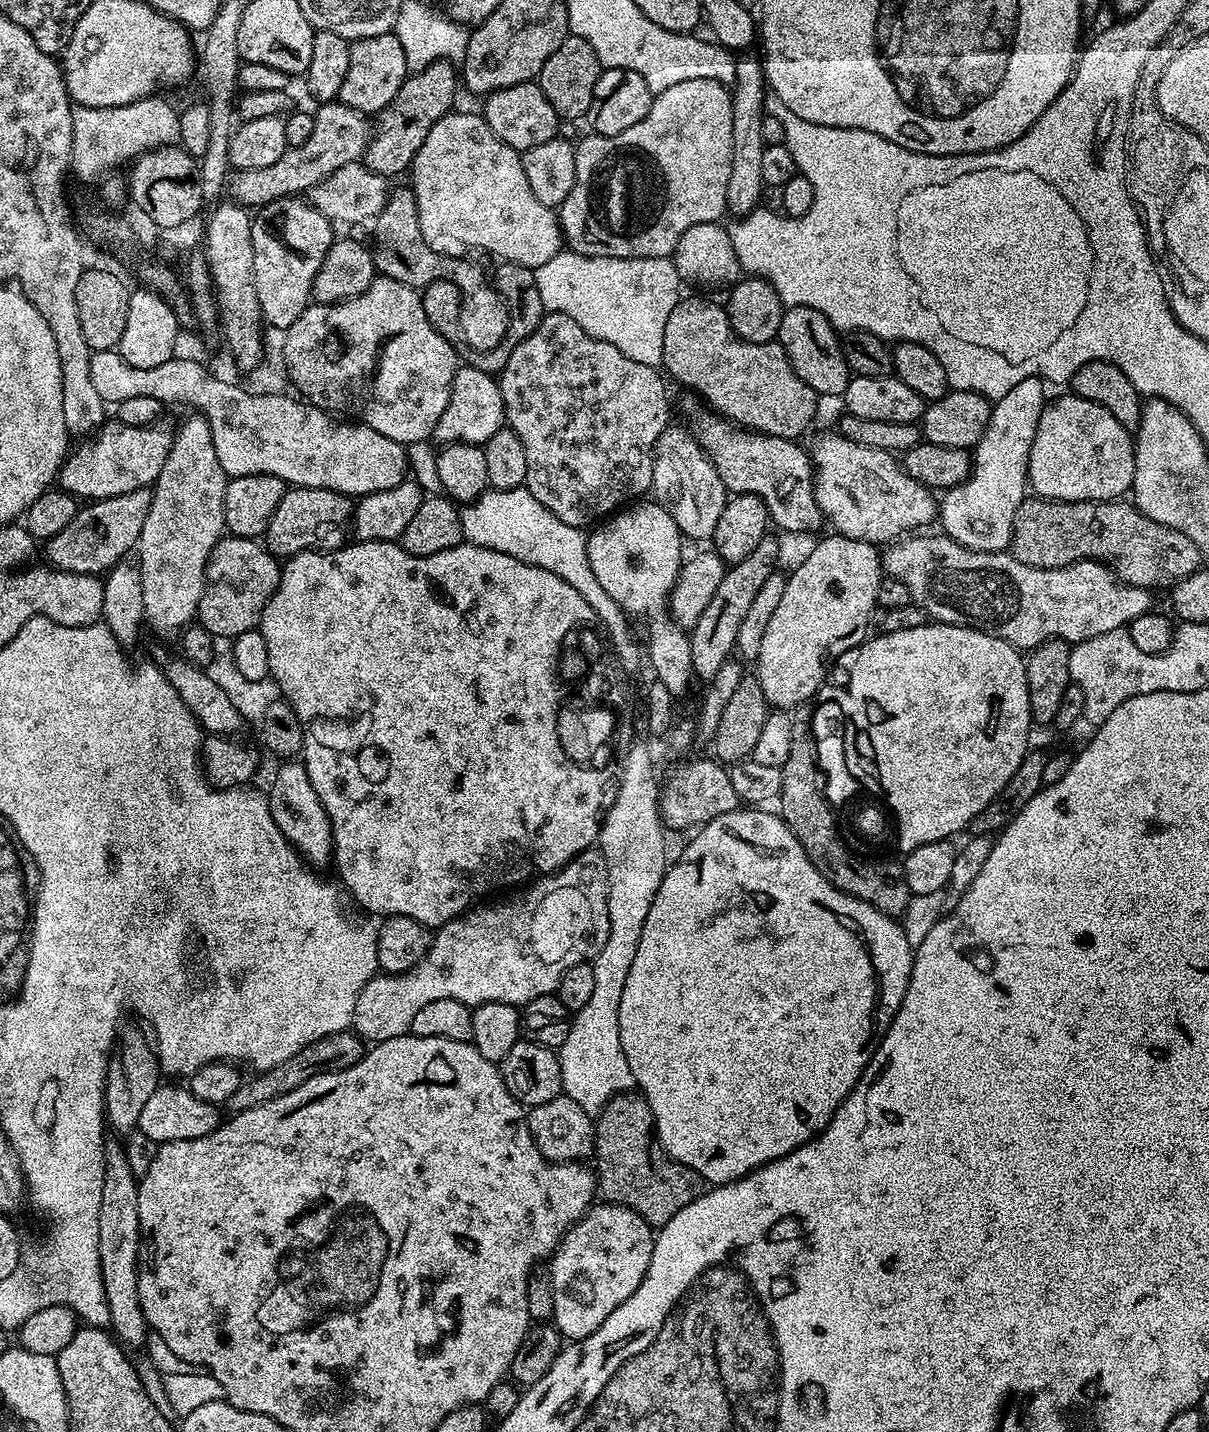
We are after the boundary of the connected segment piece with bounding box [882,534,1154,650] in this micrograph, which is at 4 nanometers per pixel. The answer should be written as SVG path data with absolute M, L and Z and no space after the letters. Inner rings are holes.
M912 534L899 542L889 543L882 556L883 571L889 576L898 578L898 582L903 582L907 589L910 590L912 603L920 607L933 621L942 624L961 624L964 628L977 628L979 632L989 632L991 636L1002 638L1021 650L1031 650L1047 640L1064 640L1069 646L1080 644L1086 638L1098 638L1098 634L1106 634L1110 630L1123 628L1131 624L1134 618L1153 611L1154 608L1154 604L1152 604L1153 593L1149 589L1122 583L1117 578L1115 571L1099 560L1079 560L1070 566L1062 566L1061 568L1035 568L1018 562L1018 558L1014 558L1007 551L979 552L978 550L970 550L966 546L959 544L957 540L952 540L943 534L937 534L937 536L924 535L928 534Z

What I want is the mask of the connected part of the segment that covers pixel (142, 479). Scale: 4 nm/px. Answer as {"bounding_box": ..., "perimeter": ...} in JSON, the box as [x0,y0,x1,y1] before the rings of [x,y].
{"bounding_box":[58,423,173,502],"perimeter":[[[105,423],[98,434],[77,443],[80,445],[77,448],[75,445],[64,457],[58,477],[59,487],[77,498],[85,496],[85,501],[95,502],[155,485],[158,474],[162,474],[162,466],[166,466],[166,454],[170,454],[173,438],[171,431],[160,427]]]}

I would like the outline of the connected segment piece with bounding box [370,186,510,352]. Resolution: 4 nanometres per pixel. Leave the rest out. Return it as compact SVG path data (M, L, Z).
M393 187L388 193L386 206L376 216L370 228L374 243L374 259L379 275L394 278L406 286L422 290L430 282L453 280L460 287L460 334L463 343L473 352L492 352L508 333L510 313L508 303L491 283L480 284L478 277L464 258L435 253L422 236L416 196L411 187Z

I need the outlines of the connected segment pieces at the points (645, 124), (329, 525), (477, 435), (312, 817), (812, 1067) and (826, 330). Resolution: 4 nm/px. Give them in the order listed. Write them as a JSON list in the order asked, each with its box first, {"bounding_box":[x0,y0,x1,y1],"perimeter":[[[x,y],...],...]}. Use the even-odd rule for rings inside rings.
[{"bounding_box":[558,78,734,260],"perimeter":[[[694,78],[691,82],[678,82],[675,86],[655,93],[652,97],[650,114],[646,114],[642,122],[630,126],[630,130],[622,130],[622,134],[610,136],[599,136],[592,132],[581,141],[579,139],[575,143],[575,184],[558,209],[560,230],[564,234],[565,245],[571,251],[583,256],[622,258],[623,260],[645,260],[646,258],[662,260],[671,257],[678,246],[678,238],[682,238],[682,234],[686,234],[690,226],[715,224],[725,219],[723,216],[726,216],[728,212],[726,186],[730,182],[730,170],[732,169],[733,134],[734,118],[732,117],[732,94],[729,85],[719,84],[710,78]]]},{"bounding_box":[266,487,353,558],"perimeter":[[[289,487],[268,520],[266,547],[277,558],[309,550],[343,548],[350,536],[353,511],[351,496],[330,489]]]},{"bounding_box":[434,362,505,446],"perimeter":[[[464,362],[454,374],[454,382],[450,388],[450,402],[446,402],[446,410],[442,410],[442,418],[438,418],[438,426],[434,433],[437,445],[446,444],[479,444],[483,446],[500,428],[505,427],[504,403],[499,379],[491,372],[483,372]]]},{"bounding_box":[266,758,334,865],"perimeter":[[[292,758],[281,764],[284,765],[272,776],[272,785],[266,788],[274,826],[282,830],[284,837],[309,865],[331,865],[334,860],[332,823],[322,806],[322,798],[318,798],[318,790],[314,790],[314,782],[310,782],[310,774],[299,759]]]},{"bounding_box":[618,806,914,1186],"perimeter":[[[740,806],[735,812],[727,812],[718,818],[714,818],[709,824],[703,825],[695,833],[696,836],[680,852],[680,857],[673,859],[668,865],[662,882],[658,886],[658,894],[654,902],[650,902],[650,914],[646,914],[646,922],[642,926],[642,938],[638,938],[638,954],[634,954],[634,962],[630,966],[630,974],[626,974],[626,986],[622,986],[622,1002],[618,1006],[618,1038],[622,1042],[622,1054],[626,1054],[626,1062],[630,1062],[630,1070],[635,1087],[639,1089],[645,1100],[648,1101],[652,1117],[656,1123],[656,1137],[659,1138],[660,1144],[666,1149],[674,1159],[690,1166],[699,1174],[701,1181],[707,1182],[712,1186],[730,1184],[733,1180],[740,1180],[748,1176],[751,1172],[770,1163],[771,1160],[782,1158],[790,1154],[798,1146],[802,1146],[807,1140],[814,1140],[823,1132],[824,1128],[832,1120],[833,1114],[838,1110],[845,1098],[847,1098],[852,1088],[858,1082],[858,1078],[866,1070],[870,1058],[876,1052],[876,1047],[880,1044],[881,1038],[886,1034],[894,1014],[900,1009],[902,998],[908,989],[910,974],[912,973],[912,957],[914,950],[906,940],[904,929],[893,917],[882,914],[874,906],[846,894],[842,890],[834,887],[825,876],[820,873],[810,862],[806,850],[802,850],[802,842],[794,838],[790,826],[775,811],[765,810],[760,806]]]},{"bounding_box":[776,306,850,397],"perimeter":[[[810,306],[785,307],[776,340],[782,350],[786,350],[786,358],[790,358],[794,374],[798,374],[798,378],[802,378],[802,382],[806,382],[806,386],[810,386],[817,397],[843,397],[850,379],[848,363],[842,354],[842,340],[838,330],[828,321],[826,314]]]}]

